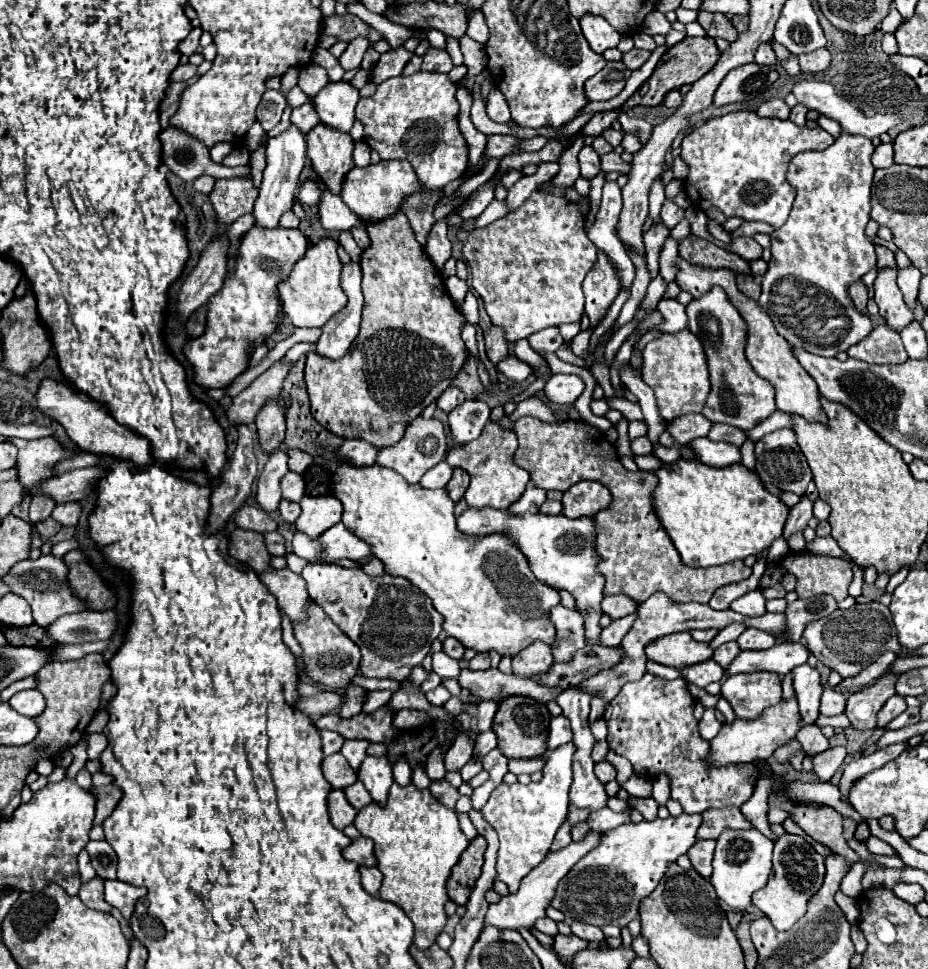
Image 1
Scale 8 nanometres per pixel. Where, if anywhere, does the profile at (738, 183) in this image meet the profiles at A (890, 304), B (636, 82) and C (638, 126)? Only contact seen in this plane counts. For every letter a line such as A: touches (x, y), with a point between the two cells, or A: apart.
A: apart
B: apart
C: apart

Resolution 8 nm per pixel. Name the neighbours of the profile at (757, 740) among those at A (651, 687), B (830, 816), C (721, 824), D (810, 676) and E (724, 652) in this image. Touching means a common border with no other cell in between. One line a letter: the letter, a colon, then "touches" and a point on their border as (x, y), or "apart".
A: touches (722, 766)
B: apart
C: apart
D: touches (798, 709)
E: apart

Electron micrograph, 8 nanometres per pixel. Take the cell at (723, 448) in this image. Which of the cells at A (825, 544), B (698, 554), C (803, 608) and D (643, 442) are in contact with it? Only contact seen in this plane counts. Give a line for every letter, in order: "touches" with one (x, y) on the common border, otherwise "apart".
A: apart
B: touches (717, 466)
C: apart
D: apart

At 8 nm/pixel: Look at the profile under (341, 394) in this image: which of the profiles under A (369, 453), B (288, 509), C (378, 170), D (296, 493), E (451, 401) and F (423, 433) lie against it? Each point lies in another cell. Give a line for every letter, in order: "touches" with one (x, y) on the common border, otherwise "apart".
A: touches (364, 441)
B: apart
C: touches (384, 218)
D: apart
E: touches (442, 392)
F: touches (403, 434)

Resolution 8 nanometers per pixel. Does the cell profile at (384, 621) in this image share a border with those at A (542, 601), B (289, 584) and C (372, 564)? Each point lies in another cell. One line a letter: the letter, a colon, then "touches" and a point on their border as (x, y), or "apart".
A: touches (420, 591)
B: touches (305, 586)
C: touches (371, 575)

